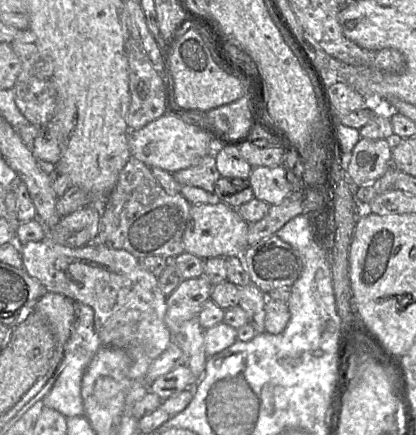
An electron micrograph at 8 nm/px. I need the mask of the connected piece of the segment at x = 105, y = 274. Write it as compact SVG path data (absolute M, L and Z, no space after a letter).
M48 238L21 245L23 269L39 281L50 293L62 294L73 301L89 305L94 310L94 328L101 346L125 349L131 358L129 377L143 381L152 361L173 341L172 332L165 323L167 297L161 292L158 277L147 271L140 260L125 250L91 243L80 248L62 246Z

